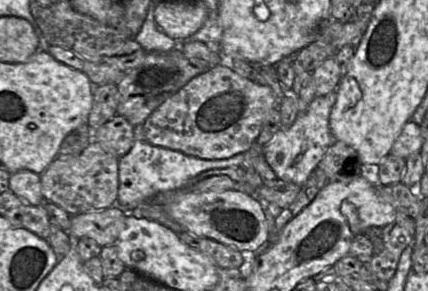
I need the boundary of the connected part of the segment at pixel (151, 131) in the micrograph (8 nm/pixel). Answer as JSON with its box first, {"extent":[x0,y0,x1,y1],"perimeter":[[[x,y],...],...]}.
{"extent":[143,64,279,159],"perimeter":[[[220,64],[193,77],[183,87],[181,87],[175,93],[172,93],[169,98],[167,98],[165,102],[162,103],[157,109],[155,109],[152,114],[147,118],[143,125],[143,134],[145,139],[149,143],[156,146],[168,148],[171,150],[178,150],[183,152],[184,154],[195,156],[201,159],[227,159],[237,154],[244,153],[252,147],[261,132],[266,117],[268,116],[270,111],[275,108],[279,108],[279,100],[275,95],[274,91],[269,86],[255,83],[252,80],[241,76],[229,66]]]}

